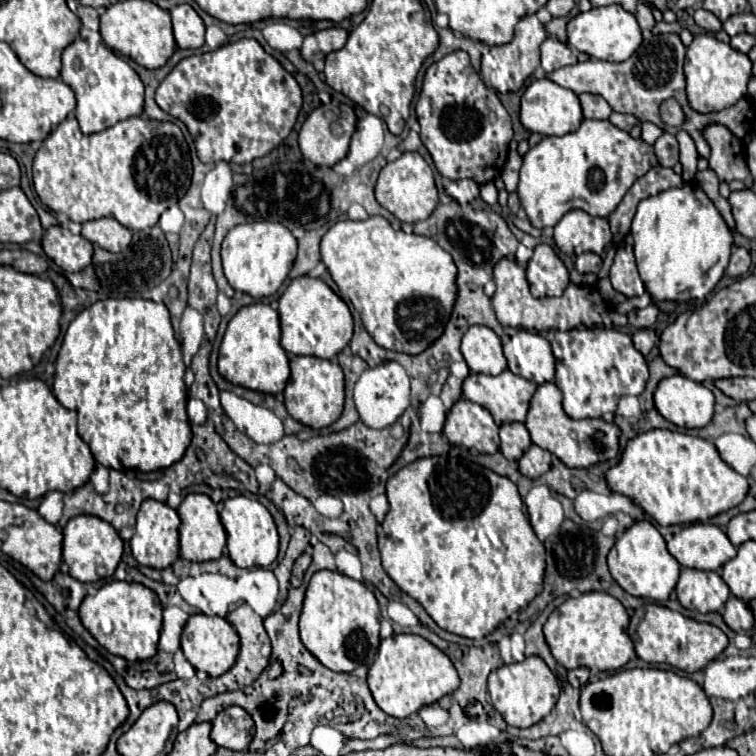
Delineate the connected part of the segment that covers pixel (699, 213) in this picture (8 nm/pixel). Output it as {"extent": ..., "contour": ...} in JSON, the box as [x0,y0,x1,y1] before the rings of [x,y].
{"extent":[631,183,733,301],"contour":[[[685,183],[683,187],[673,187],[639,201],[637,213],[631,223],[631,235],[639,275],[645,283],[647,293],[657,301],[705,299],[723,277],[733,247],[733,235],[727,223],[723,221],[721,213],[717,213],[705,191],[699,189],[695,183]]]}

